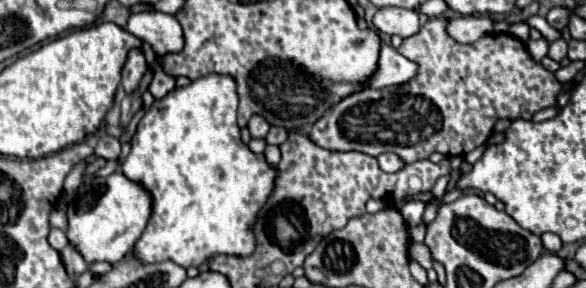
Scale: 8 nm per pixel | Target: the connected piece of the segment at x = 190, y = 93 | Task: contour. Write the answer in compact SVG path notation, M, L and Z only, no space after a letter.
M209 74L209 76L203 76L195 82L191 82L189 86L181 88L181 90L171 90L163 100L155 100L155 104L151 106L151 110L145 112L145 116L141 118L141 122L137 124L137 130L133 134L133 140L131 140L131 152L129 156L125 158L123 162L123 174L141 184L153 198L153 204L151 204L151 218L147 222L147 228L143 230L141 238L137 240L135 248L133 248L133 256L143 262L143 264L149 264L149 262L165 262L165 260L171 260L183 268L189 268L189 266L195 266L199 268L203 262L211 260L213 256L217 254L229 254L229 256L251 256L255 252L255 246L257 246L257 240L255 240L255 220L257 220L257 214L259 210L263 208L263 204L267 204L271 192L275 190L275 180L277 180L277 174L279 170L275 166L271 166L263 154L255 154L249 150L249 146L241 140L241 134L239 134L239 126L235 122L235 114L237 114L237 92L235 92L235 80L231 76L223 76L223 74Z

